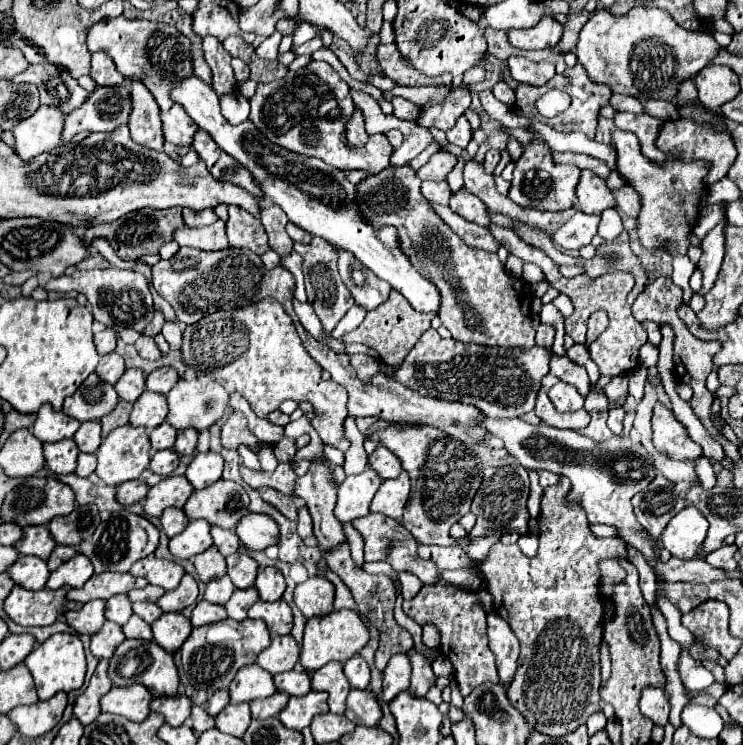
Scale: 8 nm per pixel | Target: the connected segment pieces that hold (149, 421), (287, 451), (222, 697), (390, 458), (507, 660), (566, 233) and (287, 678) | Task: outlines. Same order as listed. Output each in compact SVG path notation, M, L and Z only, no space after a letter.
M145 390L139 396L139 400L133 404L129 424L145 426L145 428L153 430L155 426L165 422L165 416L167 416L167 400L165 400L165 396Z
M283 437L274 447L274 454L279 462L292 462L297 448L295 440Z
M217 690L217 692L205 702L205 710L207 710L207 714L217 716L227 704L229 704L229 692L227 692L227 690Z
M377 446L377 450L369 456L369 464L373 470L377 470L377 474L385 480L385 478L397 478L399 472L403 470L401 468L401 462L399 458L385 446Z
M495 612L487 614L487 634L489 634L489 648L497 658L501 684L507 684L517 670L517 658L519 658L517 636L513 634L511 626Z
M597 214L573 216L569 222L561 226L561 230L557 230L557 234L553 234L553 240L565 250L579 250L587 246L591 238L597 234L597 224L599 224Z
M289 670L289 672L281 672L275 678L275 686L281 692L287 692L291 696L305 696L311 686L309 686L309 674L303 670Z

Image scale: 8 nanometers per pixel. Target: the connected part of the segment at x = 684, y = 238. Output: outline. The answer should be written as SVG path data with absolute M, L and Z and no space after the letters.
M613 132L613 142L617 150L617 170L641 198L641 212L637 218L637 234L641 246L647 250L663 248L671 256L685 256L691 246L689 236L701 212L701 200L707 192L703 178L707 176L711 164L705 160L683 162L671 152L667 152L665 162L655 164L641 152L639 140L633 132Z

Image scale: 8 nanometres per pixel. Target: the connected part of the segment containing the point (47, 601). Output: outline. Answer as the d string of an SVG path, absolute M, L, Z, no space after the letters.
M15 586L5 600L5 612L19 626L49 626L59 614L79 610L83 606L67 600L67 590L69 588L43 588L39 592L31 592L23 586Z

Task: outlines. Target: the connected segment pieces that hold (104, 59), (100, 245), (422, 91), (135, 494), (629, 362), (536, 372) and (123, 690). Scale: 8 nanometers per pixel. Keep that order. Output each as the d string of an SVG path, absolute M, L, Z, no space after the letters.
M95 52L91 58L91 78L99 86L115 86L123 82L123 76L117 72L113 60L105 52Z
M96 238L92 243L92 247L108 262L111 262L113 268L129 268L129 266L133 264L133 262L123 262L123 260L119 260L110 244L104 238Z
M395 86L393 92L385 94L385 100L391 100L393 96L403 97L414 103L418 107L422 107L428 102L440 103L449 92L448 87L404 87Z
M129 480L117 488L117 500L127 506L133 502L141 502L147 496L147 492L149 492L149 486L145 482Z
M489 226L491 234L495 236L495 240L499 244L503 244L509 254L515 254L519 258L523 258L525 262L533 262L537 264L547 282L557 288L561 294L567 294L575 306L573 314L569 318L565 318L565 330L567 334L579 344L579 338L585 338L585 332L587 332L587 318L595 312L595 310L605 310L609 314L609 328L601 334L601 338L597 338L597 346L589 346L589 354L591 354L591 360L599 366L599 372L601 374L607 374L607 376L619 376L619 374L627 374L631 372L635 366L638 366L639 348L647 342L647 332L645 328L633 318L631 314L631 306L627 304L627 294L631 292L633 288L633 276L631 274L625 274L625 272L613 272L613 274L605 274L597 280L589 280L585 278L583 274L581 276L575 276L575 278L565 278L559 274L557 270L557 264L539 248L533 248L529 246L527 242L523 242L513 230L509 228L501 228L501 226Z
M429 328L399 366L391 366L379 358L365 354L353 354L351 366L355 368L357 378L365 384L369 384L371 378L381 372L389 380L417 390L421 396L473 404L489 418L519 418L535 406L541 378L549 372L549 354L541 346L519 350L465 344L453 338L445 340L437 334L437 330Z
M133 684L133 686L113 686L103 698L101 698L101 710L103 712L111 712L111 714L119 714L125 716L133 722L143 722L147 718L147 714L151 712L149 704L151 704L153 696L151 692L143 686L143 684Z

